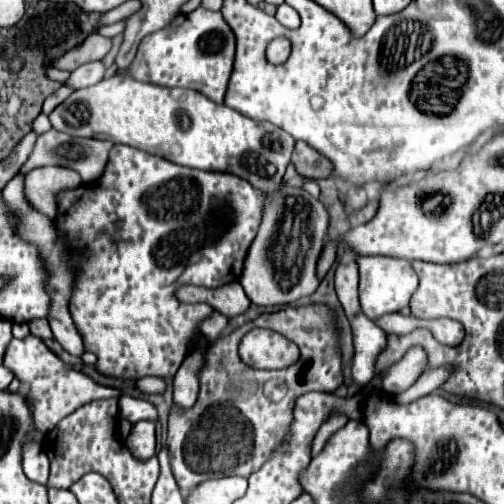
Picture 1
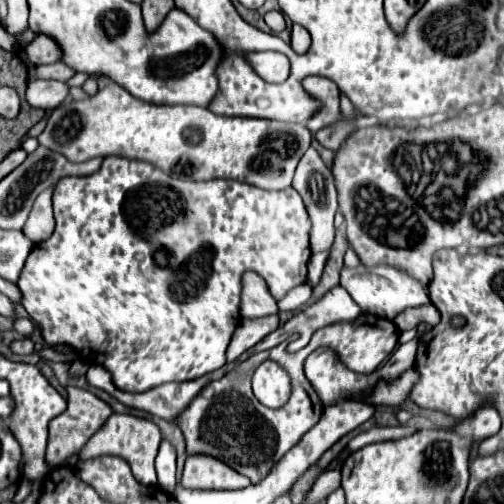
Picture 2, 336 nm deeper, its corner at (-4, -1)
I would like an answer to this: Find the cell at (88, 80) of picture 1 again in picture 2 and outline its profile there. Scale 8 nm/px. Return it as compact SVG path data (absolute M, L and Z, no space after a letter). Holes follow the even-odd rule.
M33 80L27 86L27 102L33 108L41 108L45 112L57 108L69 94L65 82L57 80Z

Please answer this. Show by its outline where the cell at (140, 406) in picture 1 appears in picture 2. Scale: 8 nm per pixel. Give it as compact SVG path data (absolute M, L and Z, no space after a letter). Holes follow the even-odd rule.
M163 440L157 460L155 460L155 470L157 470L157 478L159 478L159 486L163 486L167 492L171 492L171 488L175 488L177 480L175 480L175 448L171 446L171 442Z

